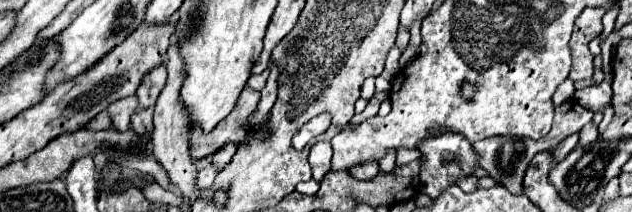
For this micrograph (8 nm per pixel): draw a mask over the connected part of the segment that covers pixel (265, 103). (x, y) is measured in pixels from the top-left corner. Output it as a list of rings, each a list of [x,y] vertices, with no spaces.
[[[271,65],[271,77],[267,81],[267,87],[261,93],[261,103],[259,103],[257,111],[255,111],[255,117],[251,121],[251,127],[255,127],[255,125],[261,127],[263,121],[265,121],[265,117],[269,115],[269,111],[271,111],[275,99],[277,99],[277,89],[279,89],[277,77],[279,77],[279,69],[277,69],[277,65]]]

